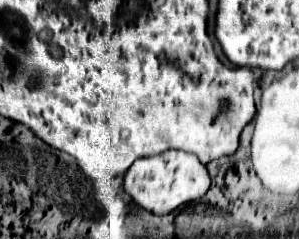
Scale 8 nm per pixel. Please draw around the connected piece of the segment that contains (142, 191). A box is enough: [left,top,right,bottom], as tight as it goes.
[123,149,211,215]

